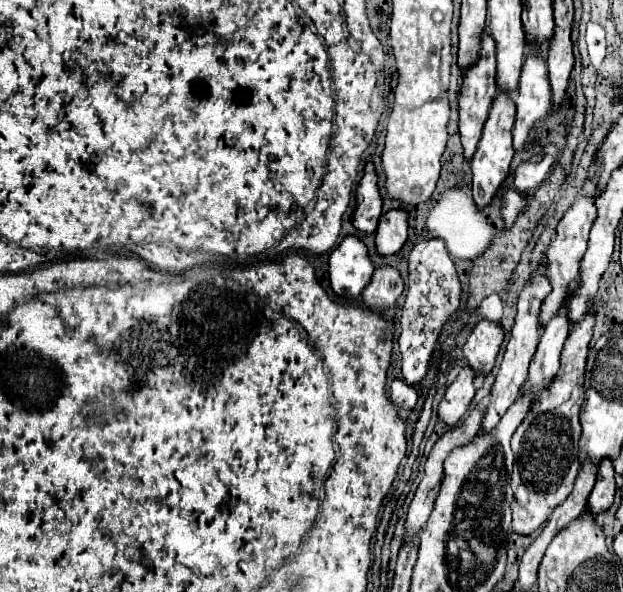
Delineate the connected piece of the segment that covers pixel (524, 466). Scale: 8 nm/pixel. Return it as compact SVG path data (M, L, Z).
M588 308L584 318L574 322L560 356L560 370L554 376L552 384L536 398L528 416L522 420L518 430L512 436L514 452L514 470L512 470L512 530L520 536L530 536L536 532L552 514L564 498L572 492L576 474L580 470L578 460L578 440L580 440L580 392L584 400L584 366L588 344L592 340L594 328L594 310Z

